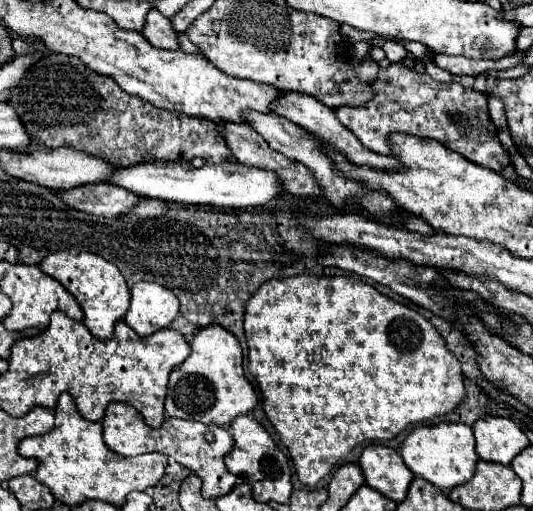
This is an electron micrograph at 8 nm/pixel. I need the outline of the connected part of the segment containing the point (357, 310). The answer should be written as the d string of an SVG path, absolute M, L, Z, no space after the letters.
M294 275L294 277L270 279L270 281L262 283L260 289L244 305L244 333L246 333L246 341L248 341L248 361L250 361L248 369L254 375L256 383L262 391L264 413L268 415L272 427L278 431L284 447L288 449L298 479L308 487L316 487L316 483L330 473L332 465L336 465L336 461L342 459L344 455L348 455L356 445L360 445L364 441L376 441L376 443L390 441L412 423L432 419L432 417L442 417L442 415L454 411L464 399L464 377L462 377L460 363L446 349L442 335L414 309L392 301L390 297L378 293L372 285L356 281L352 277Z

